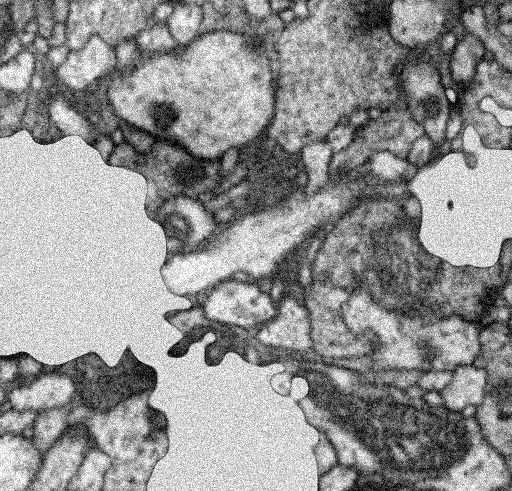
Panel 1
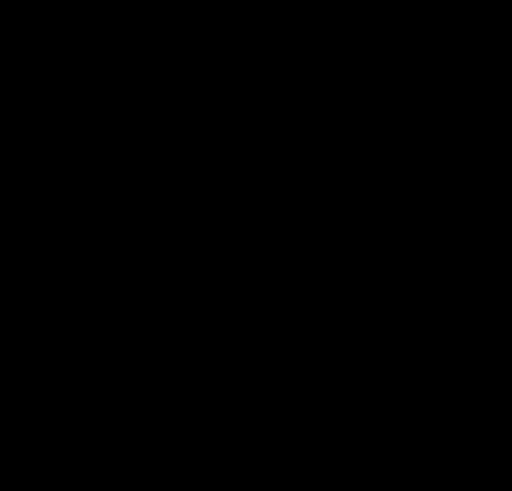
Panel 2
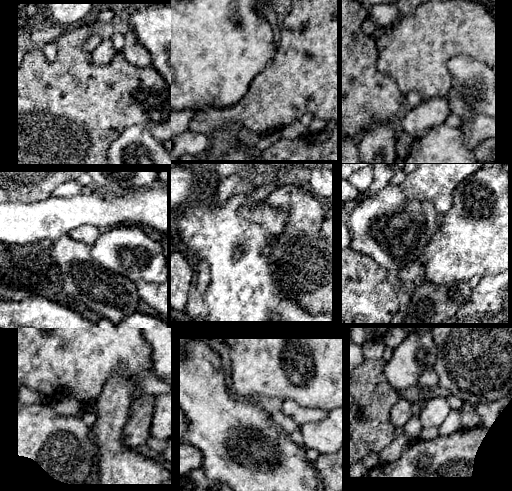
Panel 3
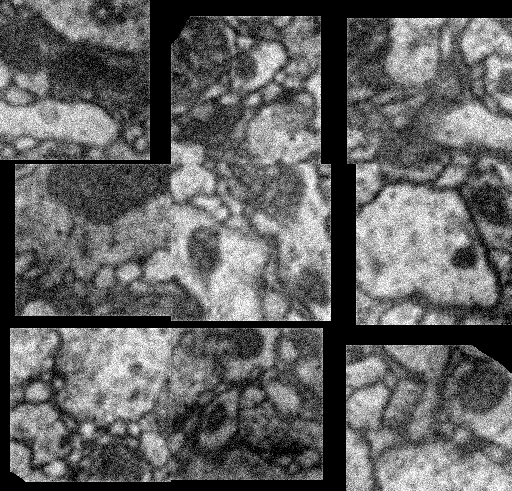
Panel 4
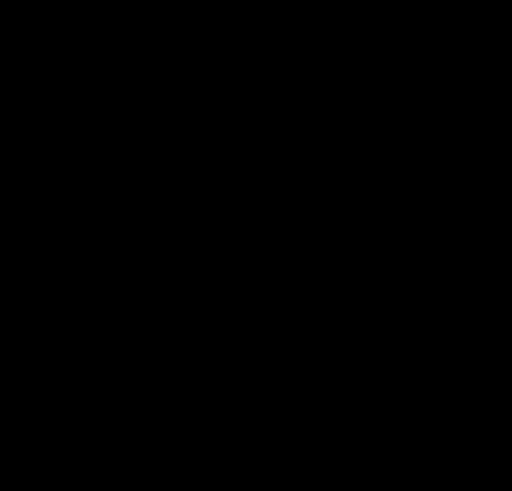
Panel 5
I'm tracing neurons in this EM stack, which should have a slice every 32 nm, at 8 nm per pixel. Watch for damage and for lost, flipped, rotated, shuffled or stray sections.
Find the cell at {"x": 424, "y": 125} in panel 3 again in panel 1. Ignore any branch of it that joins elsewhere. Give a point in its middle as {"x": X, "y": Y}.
{"x": 464, "y": 60}

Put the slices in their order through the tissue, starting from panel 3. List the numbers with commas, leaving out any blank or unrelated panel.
3, 4, 1

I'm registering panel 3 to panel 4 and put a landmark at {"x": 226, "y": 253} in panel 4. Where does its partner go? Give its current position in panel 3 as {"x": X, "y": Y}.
{"x": 276, "y": 370}

